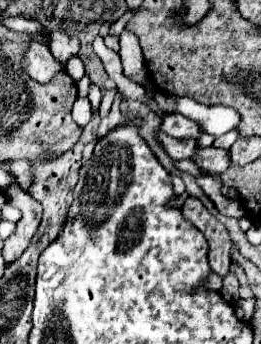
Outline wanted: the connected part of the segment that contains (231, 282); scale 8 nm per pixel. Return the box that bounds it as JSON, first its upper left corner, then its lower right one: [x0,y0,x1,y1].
[219,272,240,303]

